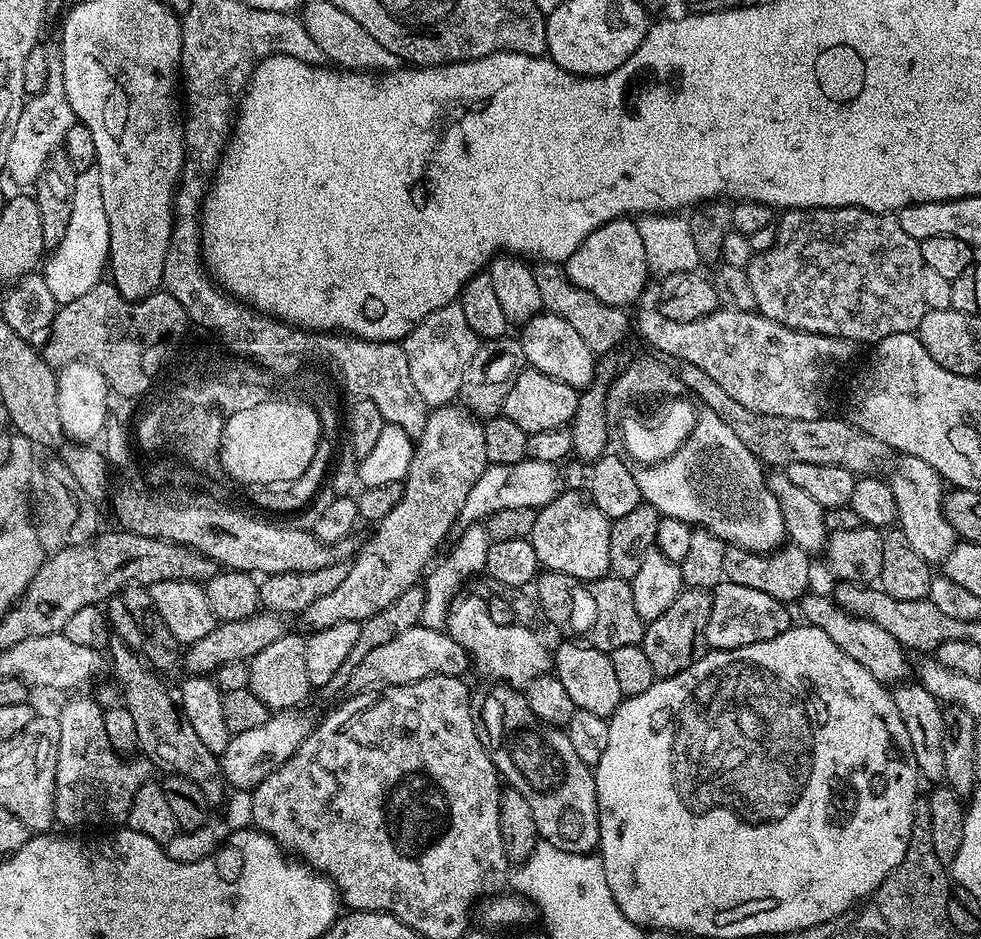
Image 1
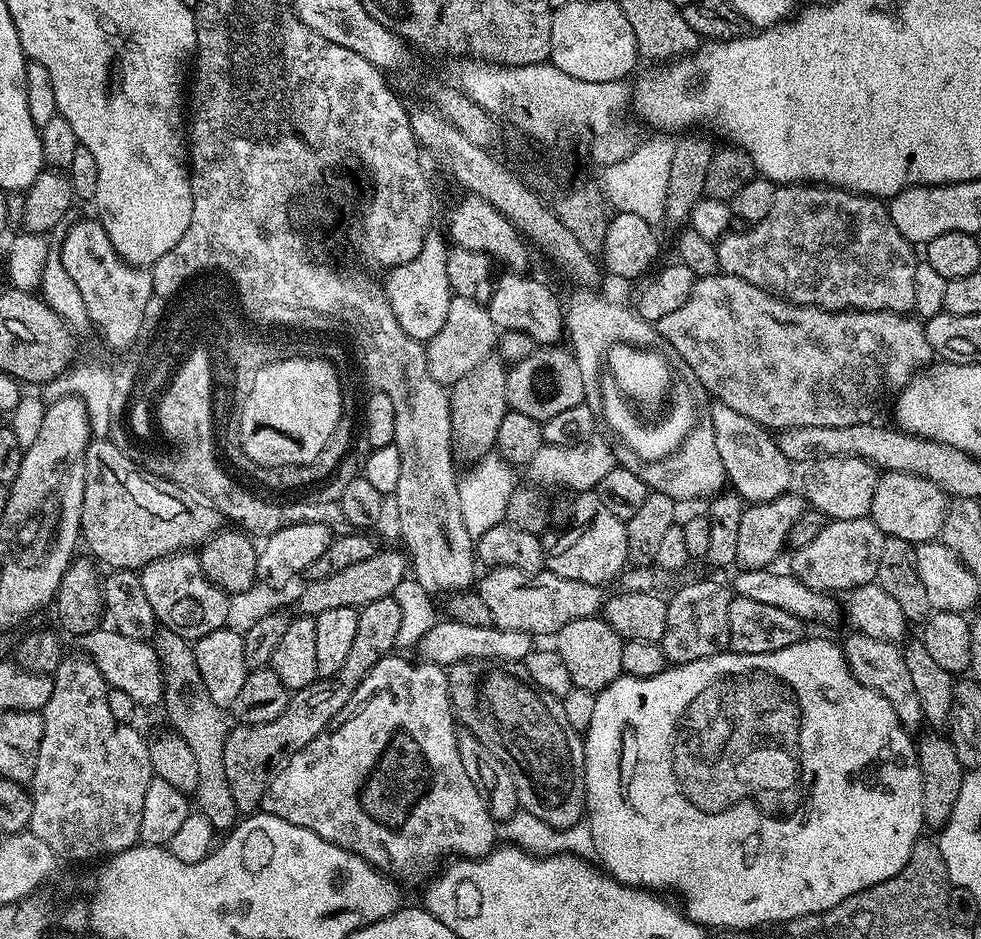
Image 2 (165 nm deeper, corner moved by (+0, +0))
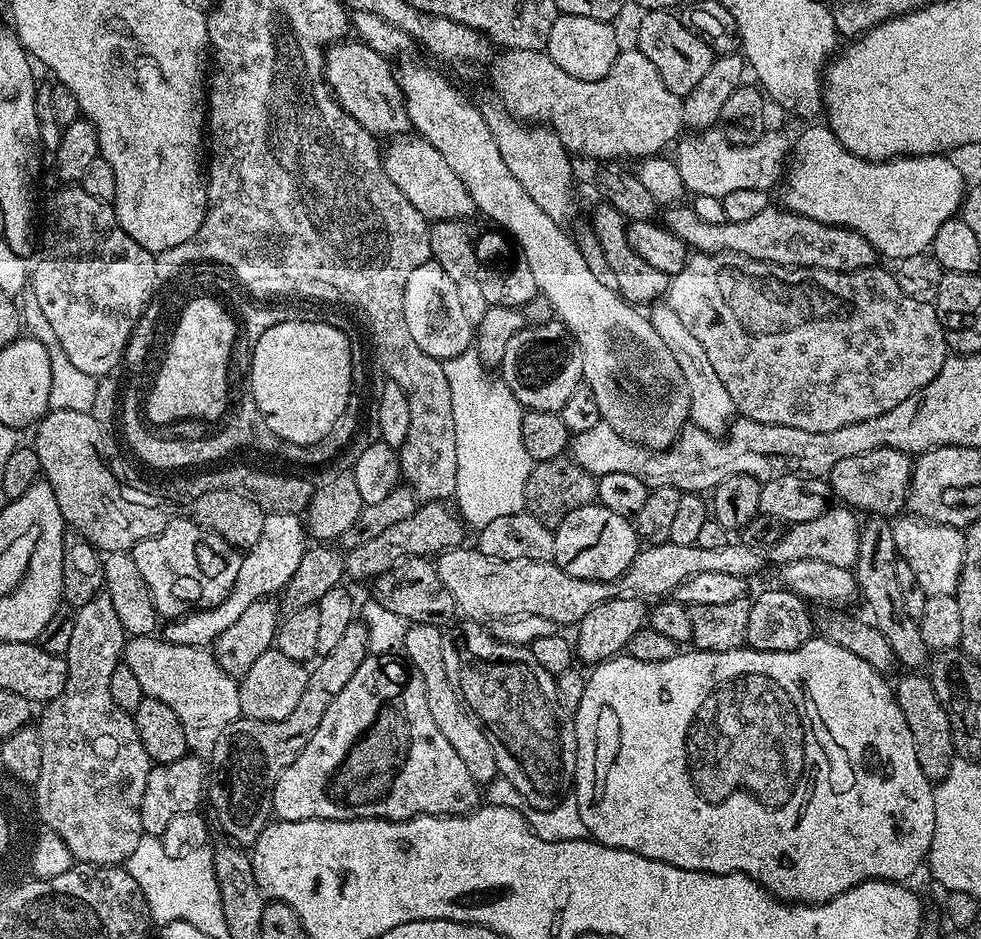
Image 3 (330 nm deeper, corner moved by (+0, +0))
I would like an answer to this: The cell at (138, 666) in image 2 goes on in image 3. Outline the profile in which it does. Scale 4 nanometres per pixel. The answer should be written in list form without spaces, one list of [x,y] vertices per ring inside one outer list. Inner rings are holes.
[[[155,635],[134,636],[124,646],[122,662],[134,670],[145,696],[166,702],[166,706],[178,714],[180,721],[189,730],[219,730],[230,722],[241,719],[237,677],[222,670],[207,647],[171,644],[167,638],[156,639]]]

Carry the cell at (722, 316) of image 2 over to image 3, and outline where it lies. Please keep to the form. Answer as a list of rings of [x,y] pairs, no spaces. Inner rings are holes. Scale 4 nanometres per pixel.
[[[698,252],[689,255],[686,266],[682,266],[682,270],[678,270],[678,274],[669,279],[666,302],[672,307],[674,314],[678,314],[682,326],[686,326],[686,330],[690,330],[694,338],[698,338],[702,350],[706,350],[706,358],[710,358],[722,386],[726,386],[730,398],[734,398],[734,406],[743,419],[774,426],[794,426],[807,432],[842,430],[842,426],[854,426],[854,422],[878,418],[878,414],[886,414],[886,410],[898,406],[898,402],[903,402],[905,398],[910,398],[910,394],[922,390],[938,374],[938,370],[942,370],[942,362],[950,354],[948,337],[945,329],[940,327],[935,307],[902,294],[902,286],[898,286],[895,275],[889,269],[887,272],[880,267],[835,272],[821,268],[787,268],[733,252]]]

